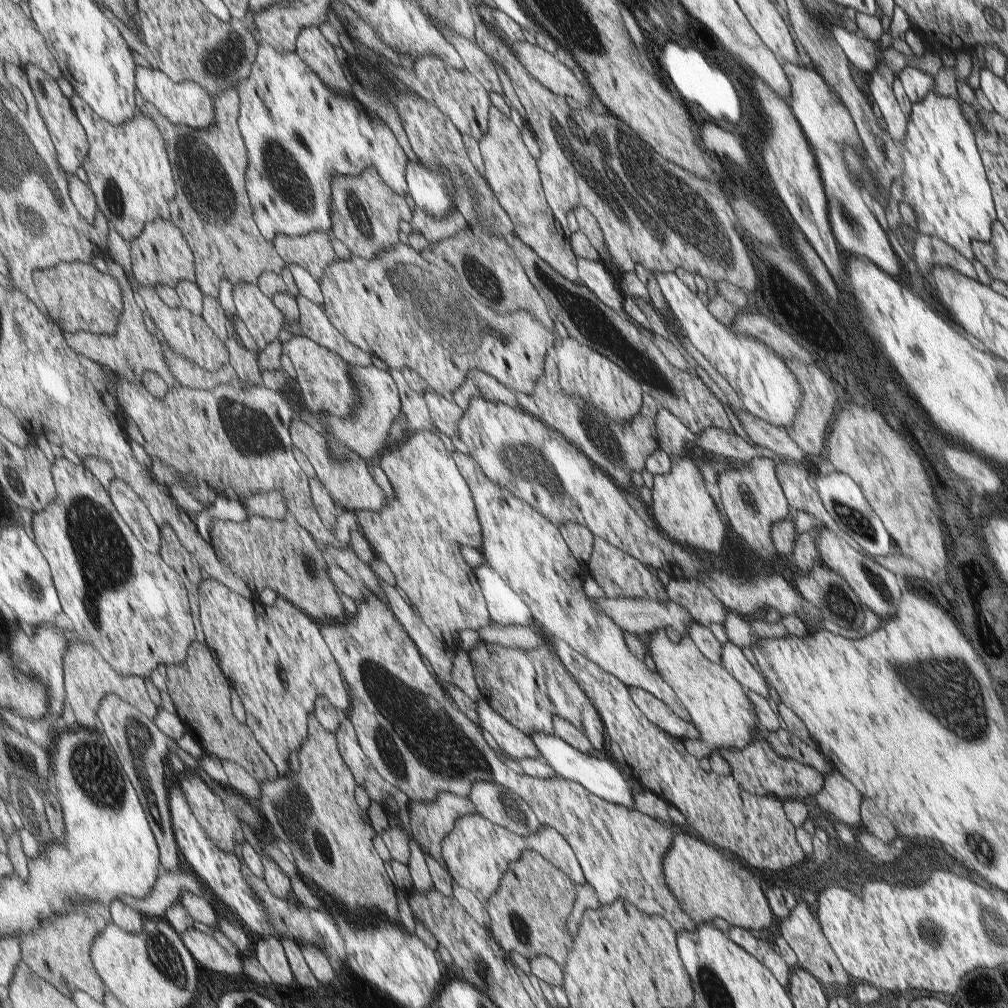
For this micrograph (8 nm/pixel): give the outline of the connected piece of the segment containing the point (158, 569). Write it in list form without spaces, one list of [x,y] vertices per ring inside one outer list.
[[[56,458],[53,464],[54,481],[57,488],[57,498],[44,511],[33,514],[33,529],[36,540],[42,548],[44,555],[47,556],[54,571],[54,578],[60,599],[63,602],[63,608],[68,617],[73,621],[75,631],[83,637],[85,641],[92,644],[104,658],[122,675],[139,675],[140,677],[150,678],[154,670],[158,670],[158,666],[163,664],[186,664],[188,656],[190,656],[191,648],[199,640],[198,620],[195,618],[194,606],[190,598],[188,586],[182,575],[166,562],[163,555],[158,556],[154,552],[150,552],[136,533],[130,528],[128,522],[116,504],[112,504],[112,495],[110,491],[104,488],[104,484],[98,480],[98,476],[94,476],[92,470],[88,470],[83,464],[76,464],[68,458]]]

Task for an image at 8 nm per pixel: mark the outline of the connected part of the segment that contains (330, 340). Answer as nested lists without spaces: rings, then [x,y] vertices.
[[[308,304],[306,318],[302,318],[302,330],[304,336],[319,342],[337,354],[342,354],[348,362],[358,366],[375,365],[378,369],[388,371],[389,366],[384,360],[358,348],[354,342],[350,342],[328,316],[325,307]]]

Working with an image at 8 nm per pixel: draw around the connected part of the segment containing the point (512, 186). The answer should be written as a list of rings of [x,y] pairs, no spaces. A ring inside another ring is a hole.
[[[492,107],[489,110],[489,129],[479,140],[479,148],[485,166],[484,177],[500,206],[511,216],[516,234],[564,278],[580,283],[576,266],[578,257],[562,226],[554,218],[544,194],[537,161],[526,148],[521,130],[509,116]]]

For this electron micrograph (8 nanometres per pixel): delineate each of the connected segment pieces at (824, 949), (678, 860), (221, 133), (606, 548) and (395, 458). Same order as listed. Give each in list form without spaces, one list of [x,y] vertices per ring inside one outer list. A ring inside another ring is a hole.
[[[798,901],[796,906],[791,909],[790,916],[786,919],[780,919],[780,932],[784,940],[792,947],[792,950],[797,957],[799,967],[805,969],[809,974],[812,974],[818,981],[824,984],[840,984],[846,986],[852,980],[848,971],[839,962],[832,946],[827,942],[827,938],[822,934],[816,918],[812,916],[812,912],[808,910],[808,906],[801,901]]]
[[[681,833],[665,863],[664,875],[672,894],[698,925],[722,918],[729,925],[760,931],[774,922],[774,916],[764,892],[748,870],[740,862],[718,852],[714,846]]]
[[[230,88],[218,94],[220,124],[208,130],[198,130],[188,125],[172,122],[156,104],[145,101],[140,109],[147,116],[152,116],[163,128],[167,136],[168,148],[171,151],[172,162],[175,163],[177,179],[179,180],[179,197],[171,205],[174,222],[190,239],[197,258],[198,284],[208,296],[219,298],[220,282],[230,280],[237,284],[260,284],[263,274],[274,272],[283,276],[288,263],[280,254],[275,242],[269,242],[256,222],[256,209],[252,195],[247,187],[247,170],[250,168],[250,154],[247,140],[240,126],[241,96],[239,88]]]
[[[594,537],[594,548],[592,548],[592,558],[587,562],[585,569],[602,588],[608,598],[652,598],[656,602],[668,602],[670,600],[667,588],[655,577],[646,564],[633,556],[630,552],[625,552],[612,542],[608,542],[600,537]]]
[[[416,430],[404,442],[380,453],[380,467],[390,480],[394,496],[386,498],[380,512],[357,511],[362,533],[368,540],[375,557],[384,560],[392,570],[396,584],[408,596],[410,604],[418,610],[424,624],[448,646],[455,643],[462,630],[480,630],[486,624],[486,604],[482,600],[478,578],[458,552],[458,544],[481,551],[485,541],[472,492],[452,454],[432,430]]]

